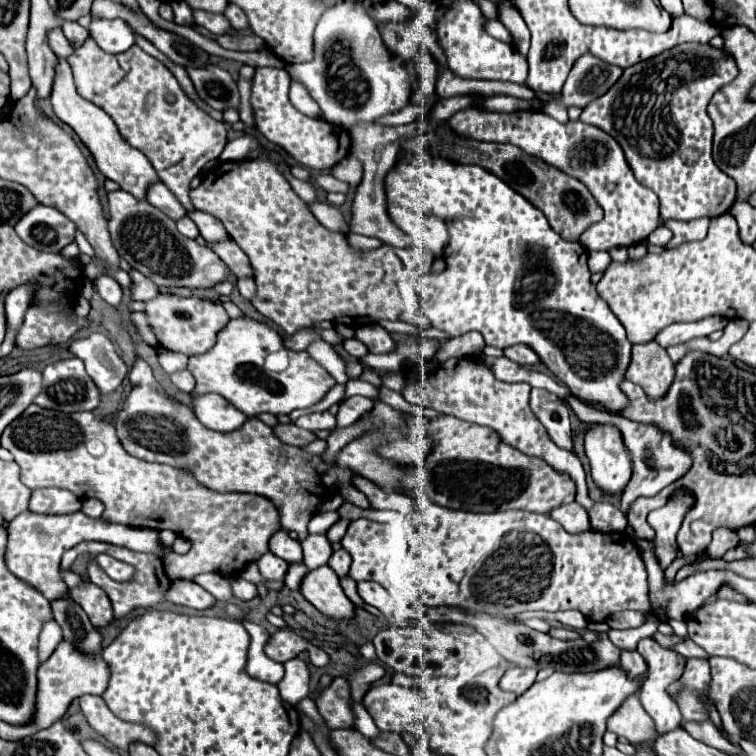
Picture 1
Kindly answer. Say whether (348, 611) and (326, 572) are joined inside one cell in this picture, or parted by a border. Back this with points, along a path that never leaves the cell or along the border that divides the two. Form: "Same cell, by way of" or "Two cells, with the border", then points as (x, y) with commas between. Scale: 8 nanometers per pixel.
Same cell, by way of (338, 591)

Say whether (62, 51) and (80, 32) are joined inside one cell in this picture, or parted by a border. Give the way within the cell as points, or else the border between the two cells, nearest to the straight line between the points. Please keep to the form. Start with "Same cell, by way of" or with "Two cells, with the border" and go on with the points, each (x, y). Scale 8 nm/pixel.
Two cells, with the border (61, 27), (61, 29), (64, 31), (64, 34), (66, 35), (66, 38), (68, 38), (68, 40), (74, 45), (75, 49)

